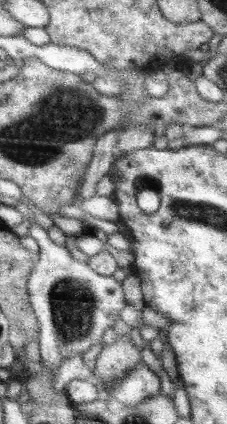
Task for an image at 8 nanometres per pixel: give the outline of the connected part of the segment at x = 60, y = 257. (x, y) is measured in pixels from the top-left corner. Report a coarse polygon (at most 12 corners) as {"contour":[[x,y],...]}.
{"contour":[[46,229],[26,290],[39,362],[102,342],[127,303]]}

